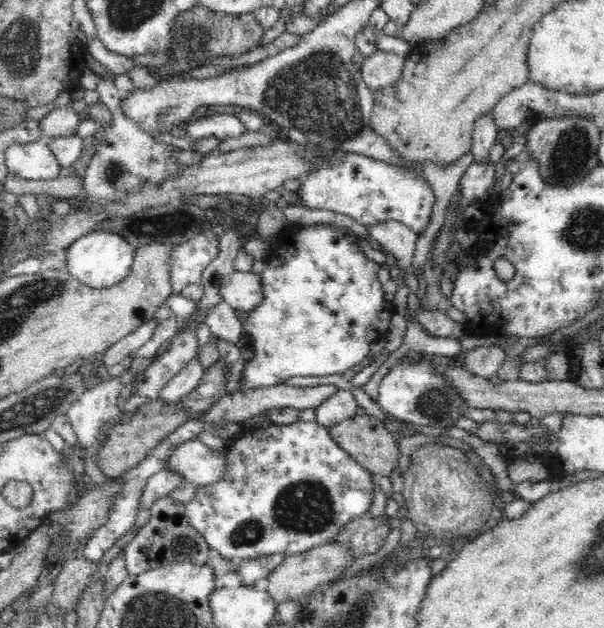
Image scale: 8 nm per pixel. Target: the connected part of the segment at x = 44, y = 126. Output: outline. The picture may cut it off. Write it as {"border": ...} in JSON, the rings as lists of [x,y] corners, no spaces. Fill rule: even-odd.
{"border":[[[72,101],[63,108],[55,108],[39,121],[39,130],[44,139],[66,137],[77,130],[82,120],[82,113],[74,110]]]}

